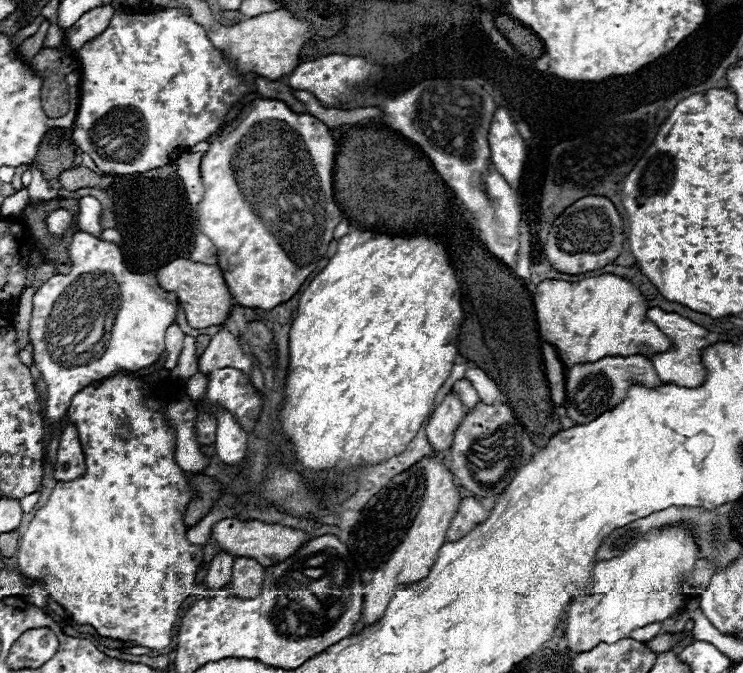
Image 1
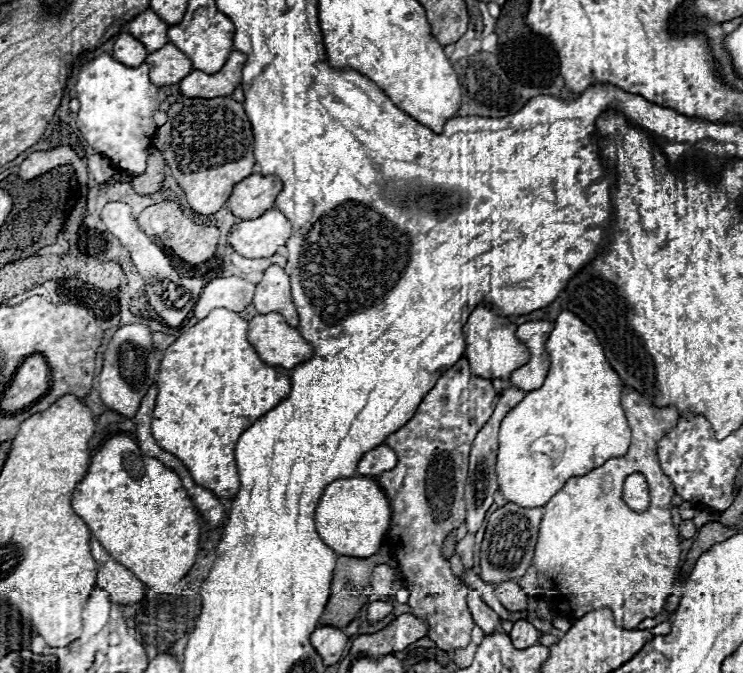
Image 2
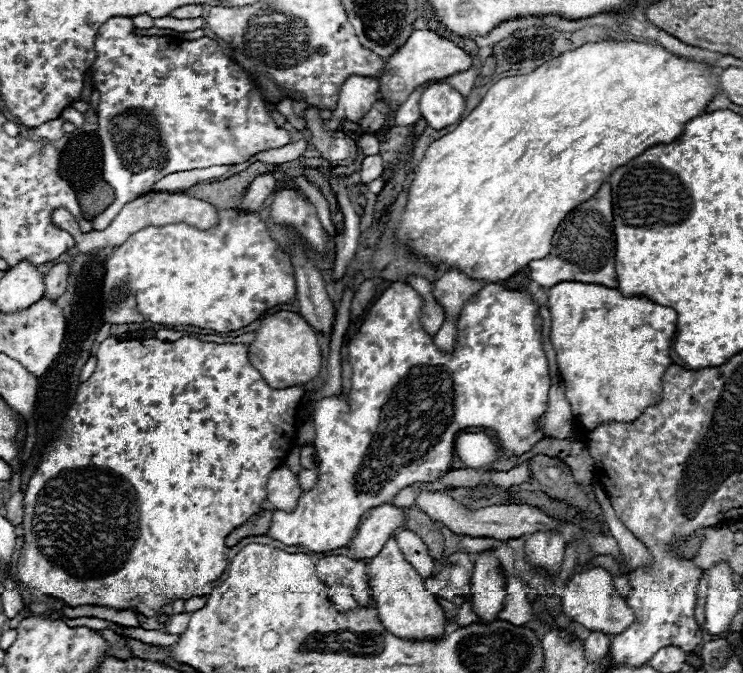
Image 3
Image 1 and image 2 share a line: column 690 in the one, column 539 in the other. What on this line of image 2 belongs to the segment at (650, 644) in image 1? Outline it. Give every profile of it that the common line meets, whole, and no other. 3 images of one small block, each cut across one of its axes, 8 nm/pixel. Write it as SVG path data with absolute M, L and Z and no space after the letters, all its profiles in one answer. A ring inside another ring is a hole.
M518 620L518 622L514 622L514 628L510 630L508 636L512 638L512 644L522 650L522 648L528 648L528 646L534 646L540 638L540 632L530 622Z

